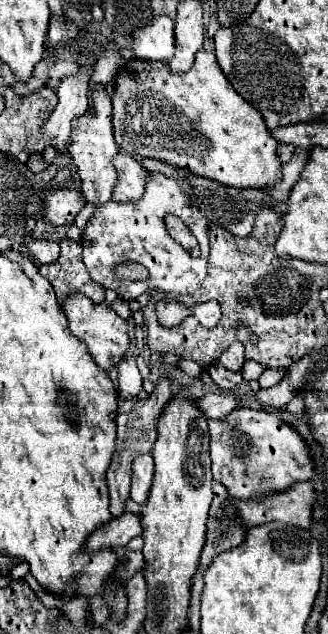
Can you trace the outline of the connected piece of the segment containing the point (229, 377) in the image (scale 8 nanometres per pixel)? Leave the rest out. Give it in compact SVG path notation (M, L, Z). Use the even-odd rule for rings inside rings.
M219 361L213 363L213 381L221 391L231 391L239 383L243 383L243 375L239 371L229 371L225 369Z

